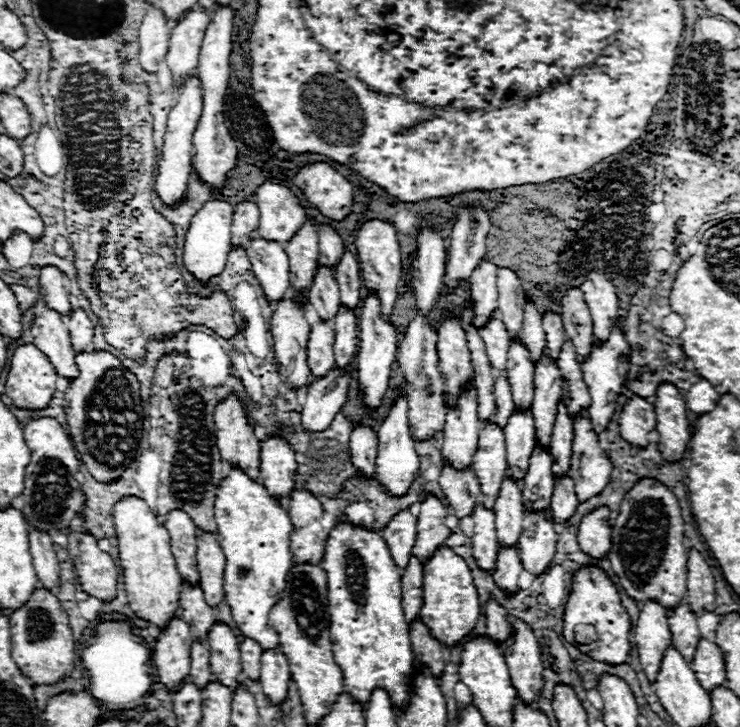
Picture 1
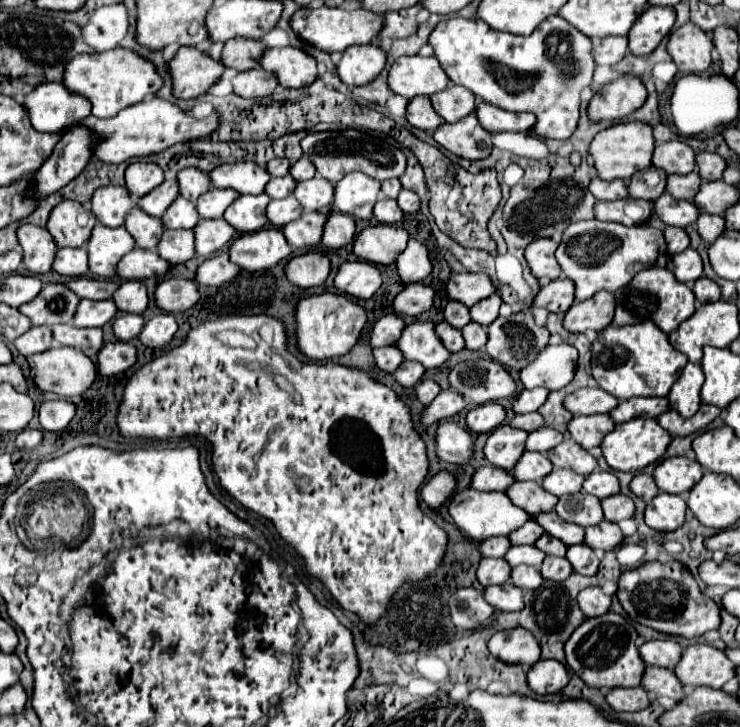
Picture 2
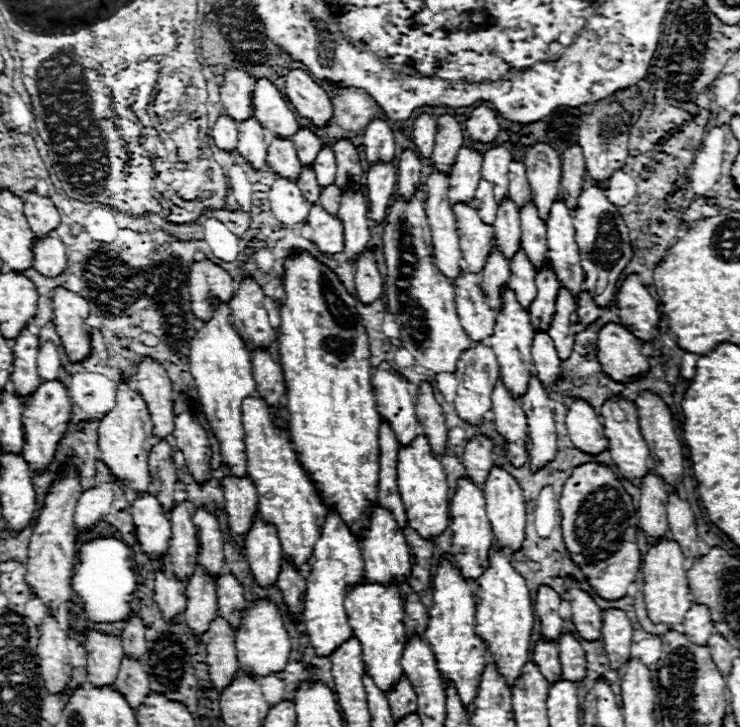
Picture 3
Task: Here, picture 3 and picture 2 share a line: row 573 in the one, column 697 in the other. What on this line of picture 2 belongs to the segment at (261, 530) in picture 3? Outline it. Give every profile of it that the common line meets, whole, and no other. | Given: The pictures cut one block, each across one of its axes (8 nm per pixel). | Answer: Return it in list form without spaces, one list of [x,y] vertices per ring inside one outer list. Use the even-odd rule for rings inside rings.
[[[688,248],[686,252],[670,256],[668,268],[674,272],[674,276],[680,282],[692,284],[702,276],[702,258],[700,258],[700,254],[696,250]]]

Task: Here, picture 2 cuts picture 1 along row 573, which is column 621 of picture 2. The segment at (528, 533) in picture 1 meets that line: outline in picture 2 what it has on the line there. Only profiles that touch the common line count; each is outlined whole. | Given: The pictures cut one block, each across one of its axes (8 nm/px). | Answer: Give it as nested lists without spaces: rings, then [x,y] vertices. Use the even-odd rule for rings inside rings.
[[[604,520],[598,526],[590,526],[586,528],[586,540],[584,540],[590,548],[594,550],[614,550],[624,542],[624,534],[620,530],[618,524]]]

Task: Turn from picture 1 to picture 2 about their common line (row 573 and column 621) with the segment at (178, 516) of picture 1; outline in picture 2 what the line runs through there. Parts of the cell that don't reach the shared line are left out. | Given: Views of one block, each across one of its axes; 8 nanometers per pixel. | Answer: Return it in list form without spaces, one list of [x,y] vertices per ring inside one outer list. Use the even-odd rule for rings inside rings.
[[[598,176],[592,178],[590,182],[590,192],[598,198],[598,200],[620,200],[620,198],[628,198],[628,186],[624,180],[600,180]]]

